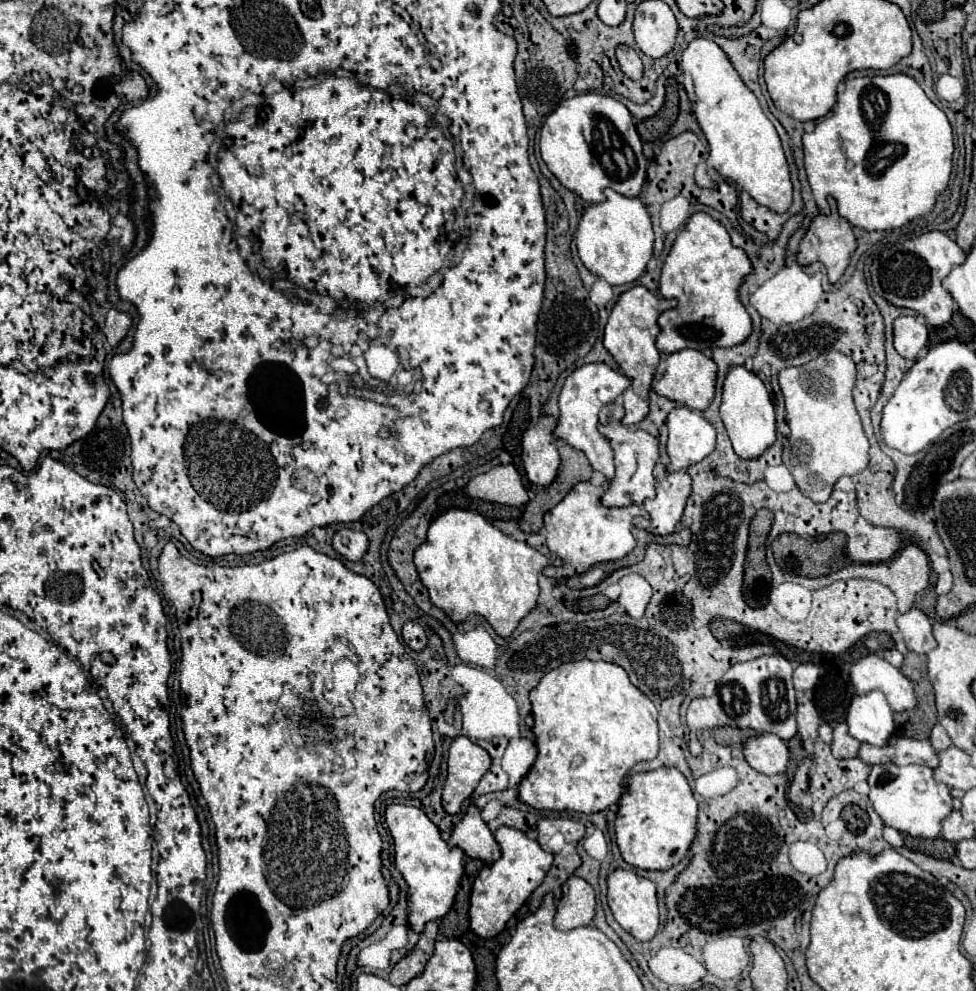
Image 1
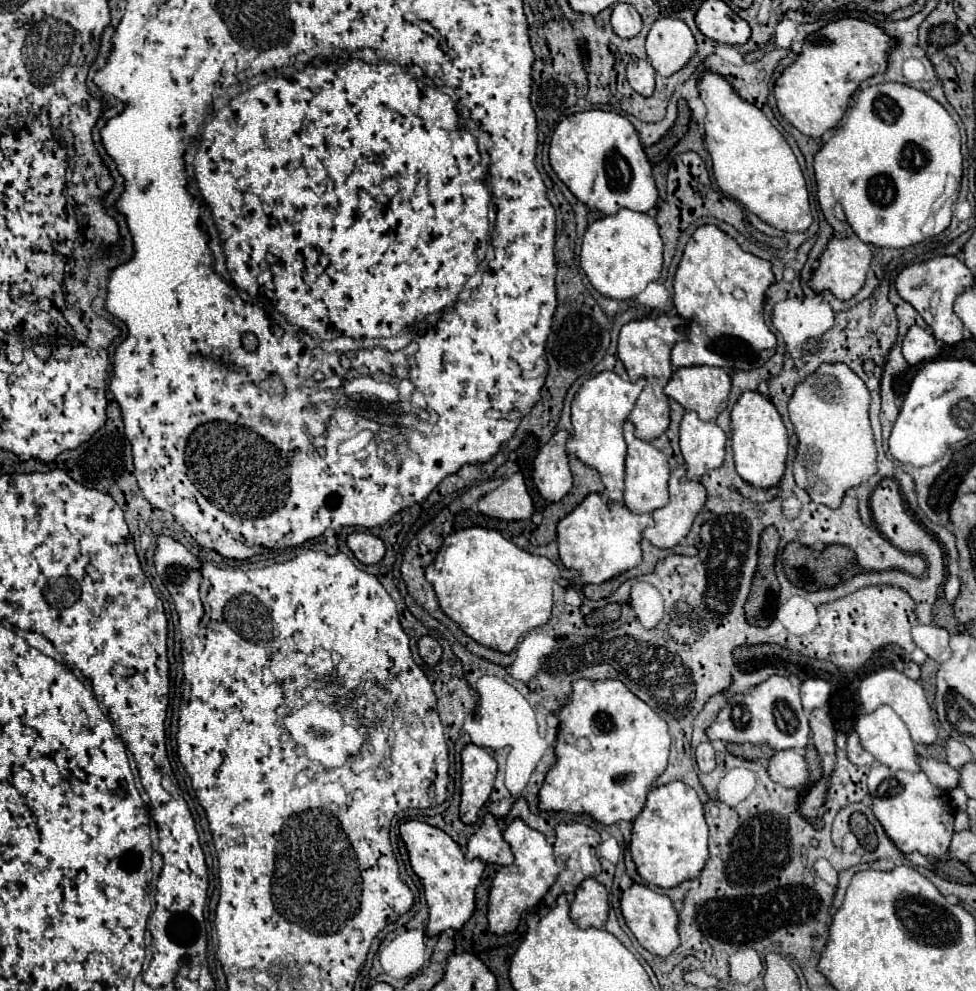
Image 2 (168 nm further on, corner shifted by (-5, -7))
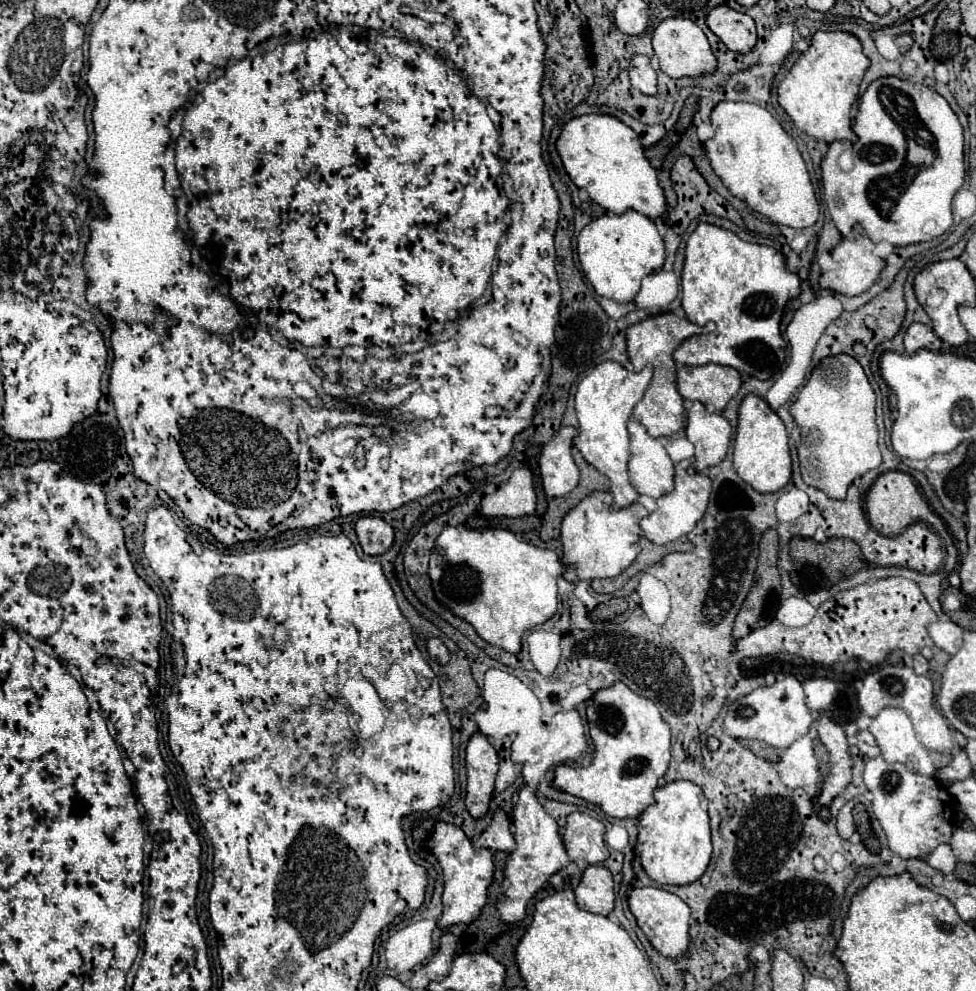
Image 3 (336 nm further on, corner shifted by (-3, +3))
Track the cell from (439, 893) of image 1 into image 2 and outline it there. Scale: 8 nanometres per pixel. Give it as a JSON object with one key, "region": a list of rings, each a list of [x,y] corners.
{"region":[[[407,820],[399,826],[399,832],[409,854],[411,870],[421,880],[429,906],[429,922],[425,928],[427,936],[439,936],[447,928],[459,930],[475,910],[475,888],[481,882],[483,862],[477,858],[467,862],[457,842],[453,842],[441,828],[435,828],[427,822]]]}

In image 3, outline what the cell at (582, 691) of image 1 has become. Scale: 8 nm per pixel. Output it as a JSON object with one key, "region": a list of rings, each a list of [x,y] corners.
{"region":[[[623,682],[595,692],[587,702],[589,734],[595,744],[591,766],[559,766],[553,786],[601,806],[611,818],[639,818],[655,802],[653,792],[671,760],[671,730],[653,700],[637,696]]]}

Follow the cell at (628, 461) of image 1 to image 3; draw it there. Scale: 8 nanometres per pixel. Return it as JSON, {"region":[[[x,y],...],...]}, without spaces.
{"region":[[[629,422],[631,458],[629,478],[639,494],[659,498],[673,490],[673,462],[661,442],[647,434],[639,422]]]}

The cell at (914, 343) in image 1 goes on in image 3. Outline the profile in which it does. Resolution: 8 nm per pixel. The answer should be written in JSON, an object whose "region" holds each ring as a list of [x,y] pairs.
{"region":[[[915,322],[909,326],[909,330],[905,334],[905,350],[907,350],[907,354],[915,354],[921,348],[937,352],[937,350],[941,350],[941,340],[933,334],[933,330],[929,326]]]}

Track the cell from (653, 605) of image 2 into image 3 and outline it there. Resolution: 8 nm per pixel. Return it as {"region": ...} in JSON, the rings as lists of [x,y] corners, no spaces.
{"region":[[[641,574],[637,592],[641,598],[641,608],[647,614],[647,618],[655,624],[663,624],[671,612],[667,586],[651,574]]]}

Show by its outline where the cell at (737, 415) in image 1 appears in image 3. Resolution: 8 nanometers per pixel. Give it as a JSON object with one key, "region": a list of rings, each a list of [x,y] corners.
{"region":[[[749,394],[739,408],[739,424],[735,434],[733,462],[737,474],[757,492],[771,494],[785,488],[791,480],[791,456],[783,420],[769,408],[765,400]]]}

